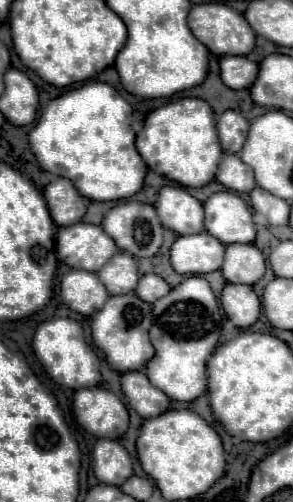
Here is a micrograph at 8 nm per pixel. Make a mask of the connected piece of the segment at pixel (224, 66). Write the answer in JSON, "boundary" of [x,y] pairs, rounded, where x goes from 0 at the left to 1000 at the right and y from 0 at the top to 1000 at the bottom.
{"boundary":[[[758,112],[751,116],[751,155],[792,179],[853,175],[874,159],[881,127],[833,112]]]}

